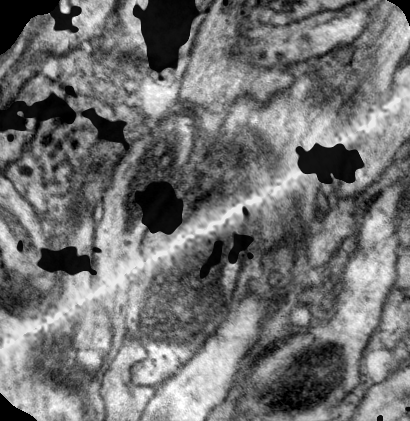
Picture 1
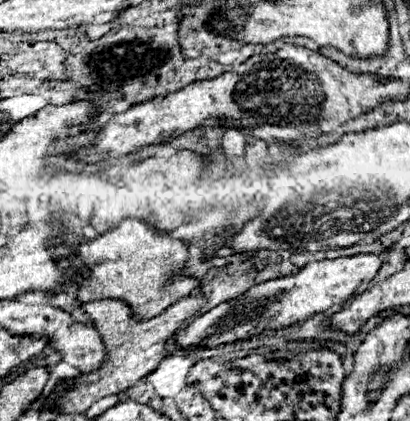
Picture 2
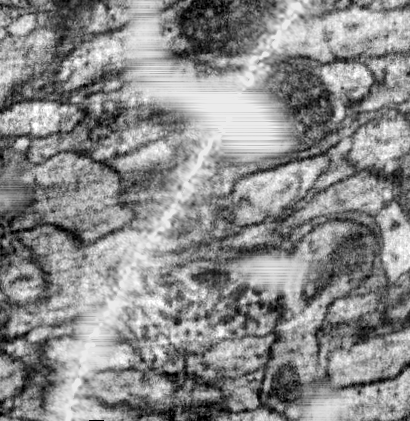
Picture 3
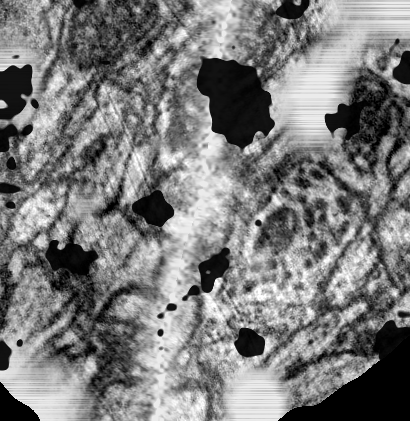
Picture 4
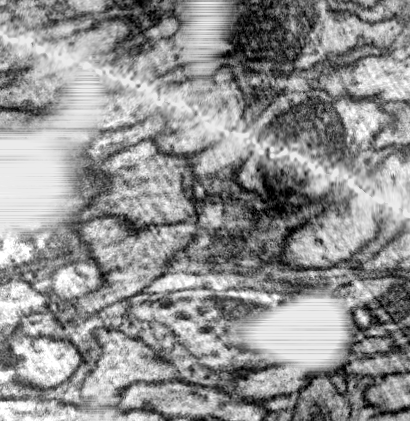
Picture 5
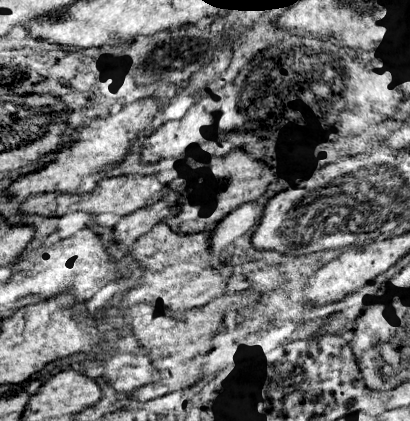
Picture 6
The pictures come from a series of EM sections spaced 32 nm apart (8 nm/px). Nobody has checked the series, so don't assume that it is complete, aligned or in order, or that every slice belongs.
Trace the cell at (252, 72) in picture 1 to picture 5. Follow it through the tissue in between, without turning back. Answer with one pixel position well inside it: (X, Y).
(128, 254)

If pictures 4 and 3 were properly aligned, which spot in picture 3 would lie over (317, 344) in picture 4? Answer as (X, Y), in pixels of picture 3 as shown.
(164, 395)

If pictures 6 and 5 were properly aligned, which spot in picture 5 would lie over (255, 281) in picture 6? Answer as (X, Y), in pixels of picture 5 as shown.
(237, 219)

